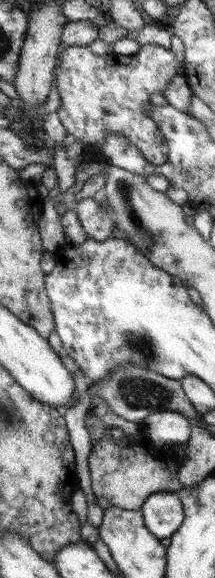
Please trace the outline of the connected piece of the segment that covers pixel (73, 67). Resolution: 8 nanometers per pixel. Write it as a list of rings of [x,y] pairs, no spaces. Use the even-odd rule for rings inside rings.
[[[147,43],[146,45],[141,45],[139,51],[134,55],[120,55],[120,54],[106,54],[104,56],[98,56],[90,50],[89,46],[64,46],[63,51],[61,51],[59,57],[59,65],[56,74],[56,88],[58,88],[58,94],[60,94],[60,107],[56,110],[62,125],[64,125],[65,130],[68,134],[74,135],[79,139],[79,143],[83,145],[83,156],[82,158],[87,158],[90,156],[91,158],[100,158],[101,160],[105,160],[103,155],[101,155],[101,145],[104,143],[105,137],[112,132],[113,134],[120,134],[125,138],[128,138],[142,153],[143,156],[148,160],[148,163],[152,165],[158,165],[162,163],[166,163],[168,161],[167,153],[170,150],[167,144],[167,140],[160,133],[158,124],[151,118],[150,115],[147,115],[147,107],[152,104],[150,101],[150,96],[152,94],[164,95],[164,91],[166,91],[166,87],[168,85],[173,84],[173,79],[178,73],[178,59],[176,52],[172,51],[170,48],[165,48],[160,45],[156,45],[155,43]]]

